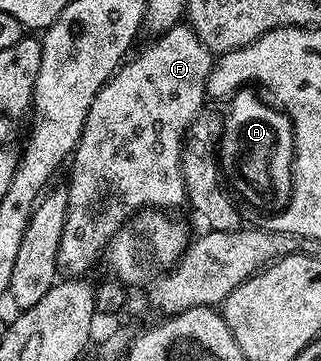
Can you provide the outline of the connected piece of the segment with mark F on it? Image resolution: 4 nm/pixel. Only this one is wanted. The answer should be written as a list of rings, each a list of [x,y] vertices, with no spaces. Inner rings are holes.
[[[180,23],[173,26],[167,33],[160,33],[154,38],[152,45],[147,45],[139,54],[136,52],[130,59],[124,60],[119,66],[114,77],[109,78],[101,91],[97,91],[97,99],[89,107],[89,115],[83,124],[83,134],[79,140],[79,145],[75,148],[73,156],[70,158],[71,165],[71,182],[66,182],[65,188],[68,193],[68,209],[65,215],[65,223],[61,231],[61,239],[57,247],[56,267],[58,272],[67,279],[79,279],[91,269],[91,264],[95,260],[100,260],[104,251],[110,246],[111,241],[115,238],[115,233],[128,219],[135,216],[141,209],[150,209],[152,207],[160,211],[175,211],[180,204],[181,206],[187,200],[187,188],[183,182],[183,138],[188,132],[189,126],[196,117],[199,116],[204,108],[203,101],[207,97],[207,76],[213,64],[213,54],[211,50],[199,42],[195,32],[191,30],[190,25]]]

